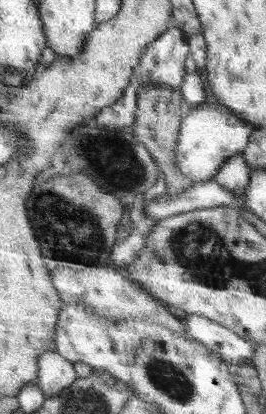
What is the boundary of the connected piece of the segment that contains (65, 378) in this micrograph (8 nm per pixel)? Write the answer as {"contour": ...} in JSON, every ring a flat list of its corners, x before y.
{"contour":[[51,352,40,358,36,384,42,389,46,398,52,398,61,393,77,378,73,362,69,362,64,356]]}

